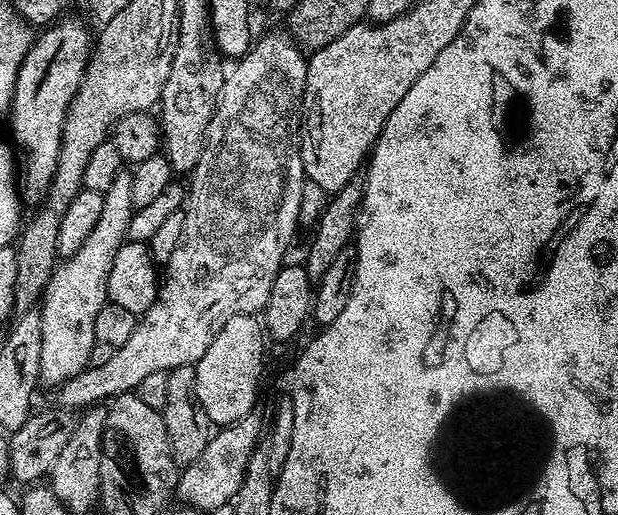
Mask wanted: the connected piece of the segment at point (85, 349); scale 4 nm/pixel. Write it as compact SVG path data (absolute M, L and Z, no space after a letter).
M122 169L115 173L111 189L103 193L99 221L83 245L71 257L58 262L52 277L41 294L39 310L43 321L43 349L39 352L40 382L52 389L75 377L89 366L91 349L98 343L95 337L95 317L103 309L109 297L111 265L115 265L115 253L126 246L130 223L135 208L131 201L132 170Z

